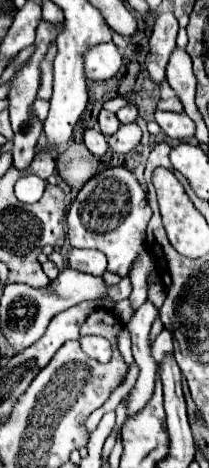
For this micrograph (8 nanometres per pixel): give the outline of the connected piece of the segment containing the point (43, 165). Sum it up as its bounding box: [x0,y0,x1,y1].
[32,149,56,179]

